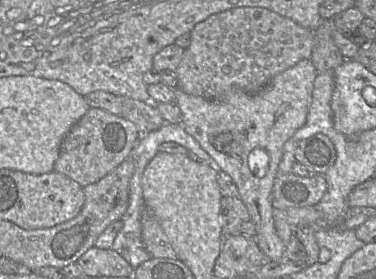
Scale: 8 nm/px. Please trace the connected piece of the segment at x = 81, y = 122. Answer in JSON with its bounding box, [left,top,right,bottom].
[54,107,139,187]

